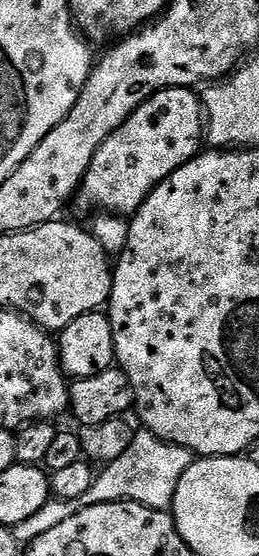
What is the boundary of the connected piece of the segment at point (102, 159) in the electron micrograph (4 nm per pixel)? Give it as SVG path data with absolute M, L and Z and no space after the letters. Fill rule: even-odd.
M171 86L167 90L158 90L154 96L149 100L145 100L140 106L132 112L126 120L112 132L109 137L105 140L97 152L93 156L93 160L89 164L89 168L83 176L83 182L80 183L77 191L77 202L80 202L83 206L100 206L98 209L103 212L110 212L116 216L133 216L138 210L143 207L143 202L147 197L152 194L160 186L167 177L173 172L177 172L177 168L181 168L190 159L194 158L196 154L200 153L201 146L199 141L202 143L205 138L205 111L200 95L196 93L194 89L185 86Z

